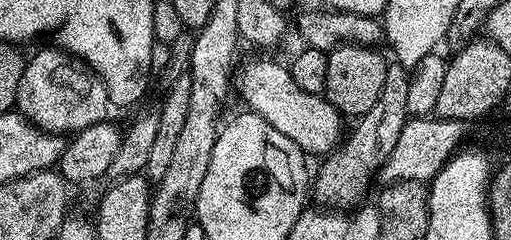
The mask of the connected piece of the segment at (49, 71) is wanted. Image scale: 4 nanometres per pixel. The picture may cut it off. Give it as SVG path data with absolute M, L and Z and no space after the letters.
M60 48L52 49L41 50L33 59L30 57L26 61L25 71L19 80L16 109L23 117L36 124L39 129L48 130L50 134L72 136L78 130L87 128L91 124L106 121L108 114L105 113L111 110L111 103L105 81L76 54L69 54Z

